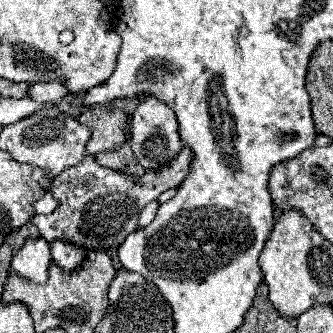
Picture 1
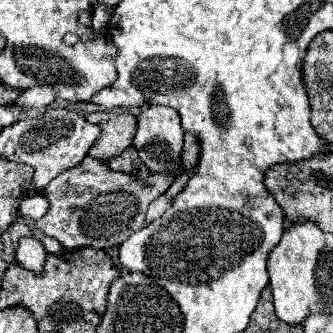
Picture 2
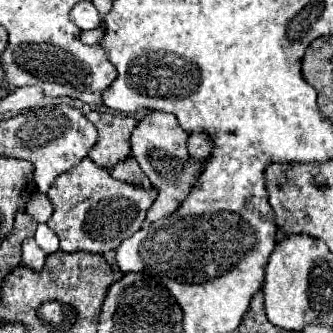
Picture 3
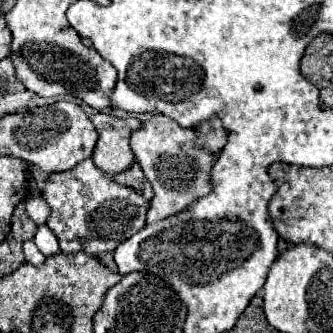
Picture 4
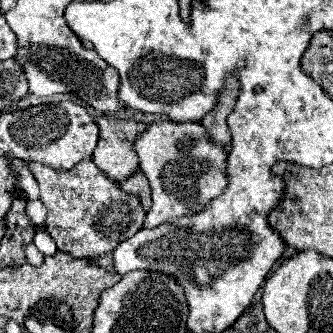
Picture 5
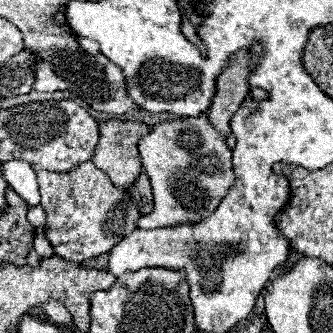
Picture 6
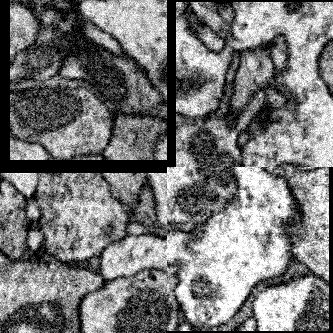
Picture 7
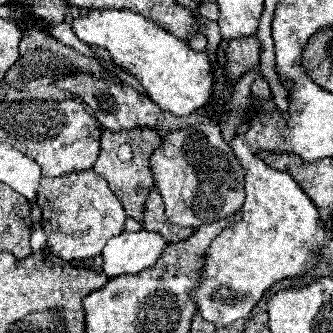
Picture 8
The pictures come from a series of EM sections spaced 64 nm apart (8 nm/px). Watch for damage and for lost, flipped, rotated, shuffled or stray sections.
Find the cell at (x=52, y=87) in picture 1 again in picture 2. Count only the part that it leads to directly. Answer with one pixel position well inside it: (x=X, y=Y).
(x=41, y=96)

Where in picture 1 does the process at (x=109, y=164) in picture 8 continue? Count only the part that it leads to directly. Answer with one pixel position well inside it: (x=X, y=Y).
(x=108, y=126)

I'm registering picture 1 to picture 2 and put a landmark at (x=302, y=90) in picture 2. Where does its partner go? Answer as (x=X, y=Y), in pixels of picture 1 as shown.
(x=306, y=89)

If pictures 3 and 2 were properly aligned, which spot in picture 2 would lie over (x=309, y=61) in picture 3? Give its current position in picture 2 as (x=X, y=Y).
(x=308, y=58)

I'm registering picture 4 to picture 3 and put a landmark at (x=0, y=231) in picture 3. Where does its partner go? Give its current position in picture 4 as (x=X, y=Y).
(x=0, y=231)

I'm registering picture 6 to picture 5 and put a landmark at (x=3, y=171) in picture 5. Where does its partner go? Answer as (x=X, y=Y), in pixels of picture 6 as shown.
(x=4, y=175)

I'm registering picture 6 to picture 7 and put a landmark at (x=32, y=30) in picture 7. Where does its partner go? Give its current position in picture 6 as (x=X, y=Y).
(x=18, y=41)

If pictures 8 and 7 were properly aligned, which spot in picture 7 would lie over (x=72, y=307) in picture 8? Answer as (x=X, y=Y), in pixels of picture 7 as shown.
(x=64, y=307)

